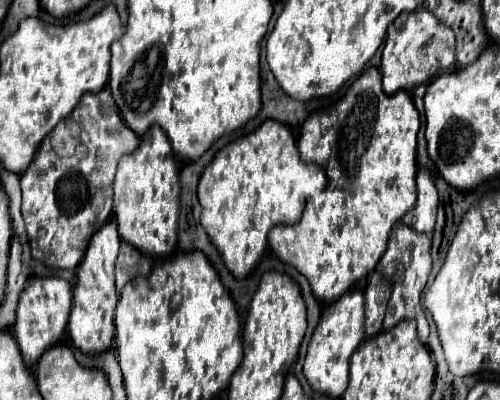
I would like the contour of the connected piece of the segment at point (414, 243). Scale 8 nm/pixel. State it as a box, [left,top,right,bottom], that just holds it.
[378,222,432,344]

